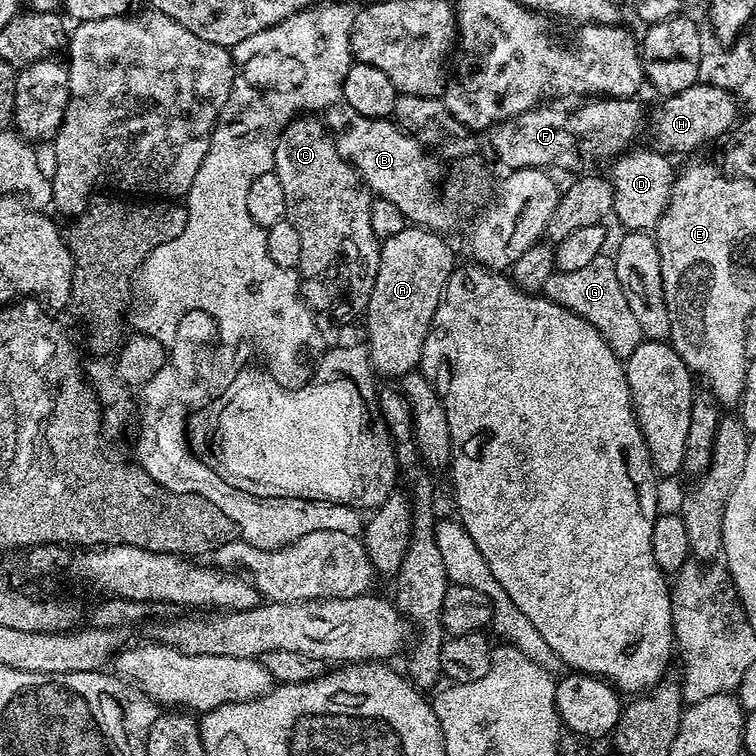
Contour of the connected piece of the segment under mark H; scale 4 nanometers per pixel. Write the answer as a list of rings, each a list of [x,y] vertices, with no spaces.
[[[694,83],[678,94],[661,99],[660,109],[652,116],[651,142],[660,152],[692,152],[707,140],[716,140],[728,127],[737,123],[738,105],[735,98],[724,88]]]

